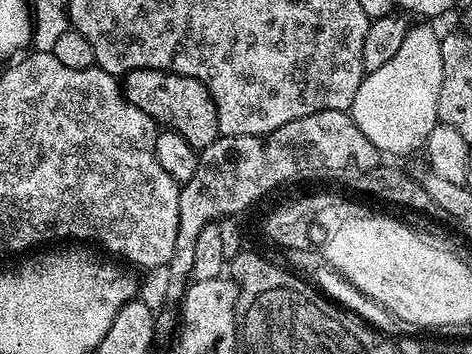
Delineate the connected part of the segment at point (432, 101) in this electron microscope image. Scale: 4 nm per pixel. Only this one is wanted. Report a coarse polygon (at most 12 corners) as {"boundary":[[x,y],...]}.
{"boundary":[[406,28],[351,116],[378,154],[424,150],[439,123],[441,37]]}

